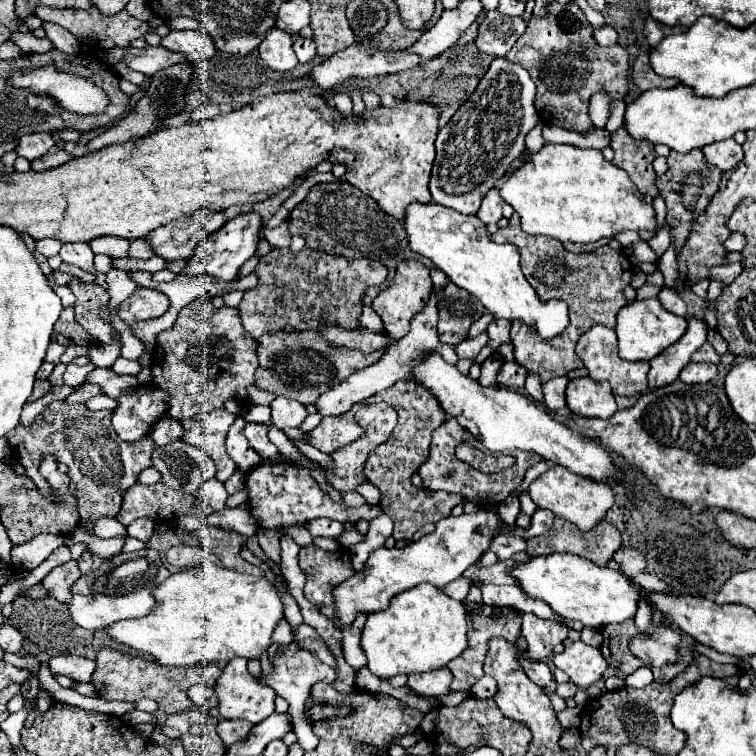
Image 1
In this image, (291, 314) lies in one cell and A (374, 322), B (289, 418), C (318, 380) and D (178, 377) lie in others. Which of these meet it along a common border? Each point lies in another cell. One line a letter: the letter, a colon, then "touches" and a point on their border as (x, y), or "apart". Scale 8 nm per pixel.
A: touches (359, 315)
B: apart
C: touches (269, 333)
D: touches (242, 325)

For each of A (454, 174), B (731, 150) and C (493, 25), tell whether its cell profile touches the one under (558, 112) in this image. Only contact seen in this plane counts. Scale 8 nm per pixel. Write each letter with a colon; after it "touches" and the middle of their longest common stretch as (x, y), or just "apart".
A: touches (532, 81)
B: apart
C: touches (516, 40)

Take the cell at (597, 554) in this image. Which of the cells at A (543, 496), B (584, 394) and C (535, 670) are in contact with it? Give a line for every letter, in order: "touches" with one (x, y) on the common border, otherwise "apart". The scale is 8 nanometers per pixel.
A: touches (576, 525)
B: apart
C: apart

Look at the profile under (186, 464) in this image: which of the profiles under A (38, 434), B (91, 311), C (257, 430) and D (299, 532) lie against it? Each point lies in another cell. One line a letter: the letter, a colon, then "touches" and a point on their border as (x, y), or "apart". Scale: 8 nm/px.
A: touches (150, 457)
B: apart
C: apart
D: apart

